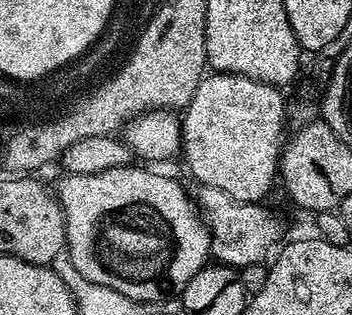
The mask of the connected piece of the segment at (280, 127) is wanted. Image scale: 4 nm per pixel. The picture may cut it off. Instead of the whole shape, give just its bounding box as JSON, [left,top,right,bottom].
[181,72,287,203]

